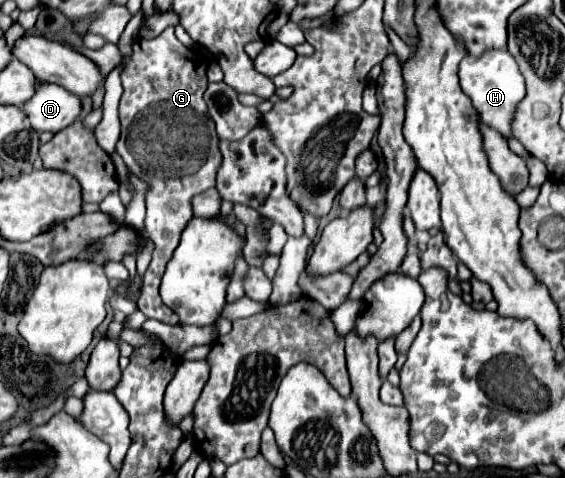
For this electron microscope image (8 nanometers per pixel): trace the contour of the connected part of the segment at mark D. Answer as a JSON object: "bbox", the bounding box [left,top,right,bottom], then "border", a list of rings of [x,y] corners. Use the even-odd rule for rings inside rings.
{"bbox":[24,84,82,132],"border":[[[40,84],[38,92],[24,104],[30,124],[38,132],[60,132],[82,114],[82,100],[58,84]]]}

